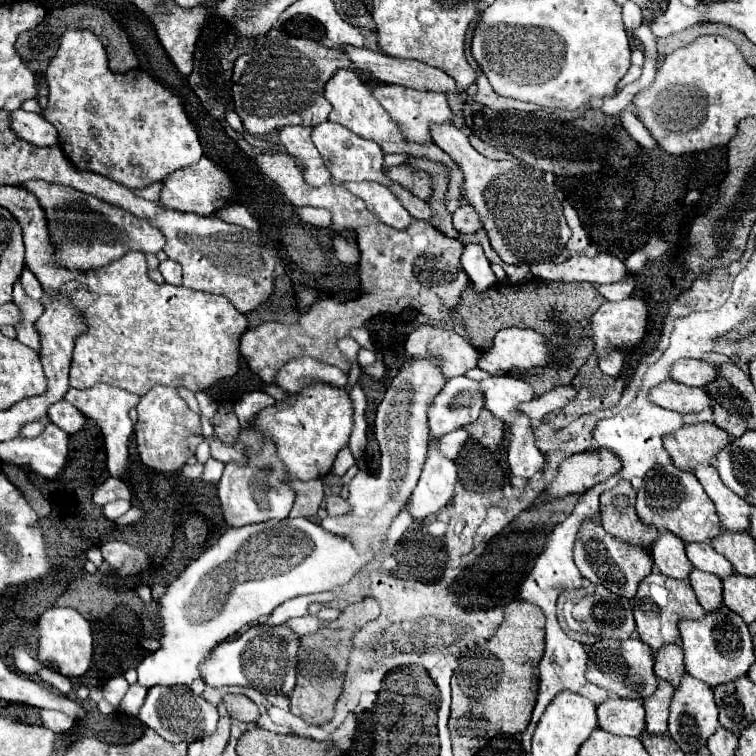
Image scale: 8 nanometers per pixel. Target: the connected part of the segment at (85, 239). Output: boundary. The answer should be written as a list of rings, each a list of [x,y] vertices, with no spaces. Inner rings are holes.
[[[29,180],[27,184],[23,184],[23,188],[39,198],[49,220],[49,230],[55,242],[57,260],[67,268],[91,270],[121,258],[129,250],[157,254],[165,246],[165,236],[159,228],[91,194],[83,194],[73,188],[65,188],[61,184],[59,186],[47,184],[45,180]]]

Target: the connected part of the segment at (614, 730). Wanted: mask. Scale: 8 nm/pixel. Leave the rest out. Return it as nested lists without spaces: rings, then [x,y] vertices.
[[[611,696],[597,706],[599,728],[615,736],[641,736],[645,730],[645,710],[635,700]]]

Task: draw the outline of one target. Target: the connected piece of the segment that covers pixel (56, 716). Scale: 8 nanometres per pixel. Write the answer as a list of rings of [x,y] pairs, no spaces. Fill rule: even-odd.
[[[41,710],[41,720],[53,732],[67,732],[73,726],[73,720],[69,716],[63,716],[61,712],[55,710]]]

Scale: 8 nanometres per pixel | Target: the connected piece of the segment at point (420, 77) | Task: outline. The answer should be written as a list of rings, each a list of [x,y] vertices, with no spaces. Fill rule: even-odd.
[[[339,46],[339,50],[351,60],[351,64],[355,64],[359,70],[369,72],[373,78],[377,78],[379,82],[385,84],[399,84],[399,86],[407,86],[407,88],[415,88],[415,90],[429,90],[429,92],[441,92],[441,94],[457,94],[459,88],[455,86],[455,80],[451,76],[447,76],[445,72],[441,72],[439,68],[431,68],[425,66],[423,62],[415,62],[415,60],[401,60],[401,58],[393,58],[369,48],[353,48],[353,46]]]

